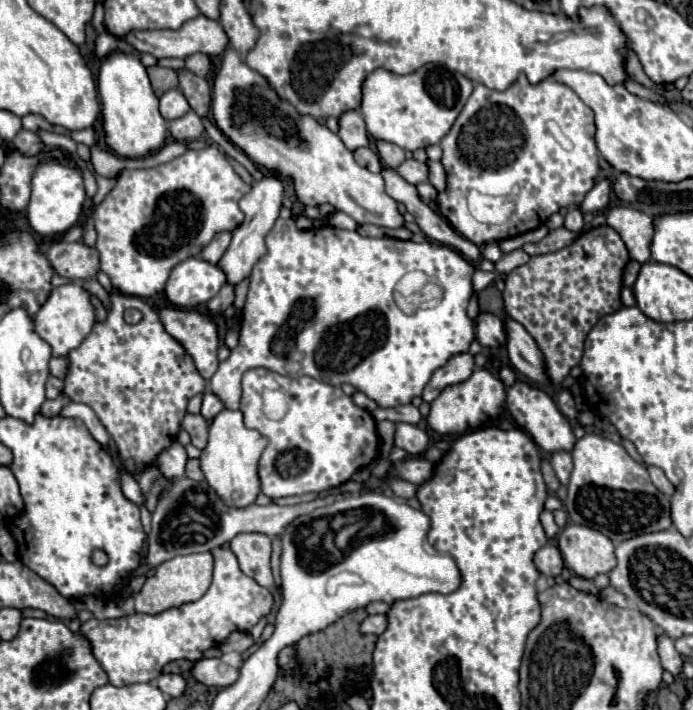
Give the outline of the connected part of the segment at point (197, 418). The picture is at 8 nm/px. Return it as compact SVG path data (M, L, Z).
M186 413L186 417L182 419L182 429L186 433L190 433L192 445L196 445L198 449L206 447L206 443L208 443L208 421L202 415Z

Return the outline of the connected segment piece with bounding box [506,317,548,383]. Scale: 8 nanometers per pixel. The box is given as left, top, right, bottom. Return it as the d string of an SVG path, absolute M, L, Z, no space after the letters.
M506 319L506 335L508 335L508 357L512 361L512 367L538 381L548 383L548 377L544 375L544 359L540 359L540 349L536 347L536 341L528 335L528 331L516 323L514 319Z

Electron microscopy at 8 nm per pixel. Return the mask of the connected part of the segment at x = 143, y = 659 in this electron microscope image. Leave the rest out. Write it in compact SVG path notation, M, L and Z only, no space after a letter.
M216 547L210 553L214 557L214 579L210 589L198 601L166 609L158 615L132 613L112 621L98 623L98 619L90 619L82 623L80 631L88 635L92 651L108 673L112 685L122 687L154 681L162 673L162 667L176 659L198 661L206 649L222 645L234 631L250 631L270 613L274 605L272 593L242 573L236 555L224 547Z

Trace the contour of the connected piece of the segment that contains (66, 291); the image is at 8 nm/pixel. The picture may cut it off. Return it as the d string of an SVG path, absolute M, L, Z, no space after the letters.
M68 283L62 287L54 287L48 301L40 307L40 311L34 317L34 331L42 335L42 339L52 347L52 357L66 357L92 331L94 321L96 319L94 307L90 303L90 293L76 283Z

